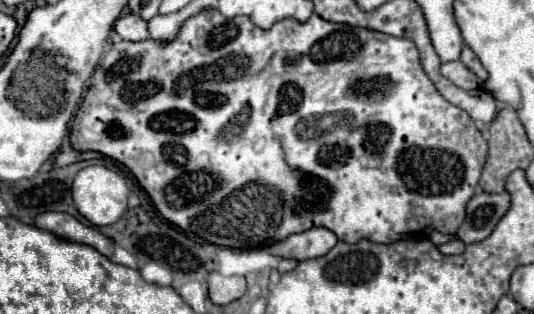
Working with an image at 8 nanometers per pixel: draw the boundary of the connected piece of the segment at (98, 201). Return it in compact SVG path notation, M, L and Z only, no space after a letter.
M98 164L82 168L76 174L74 186L72 186L72 198L74 198L78 212L94 226L114 224L128 208L128 194L130 190L124 182L124 176L117 170Z

